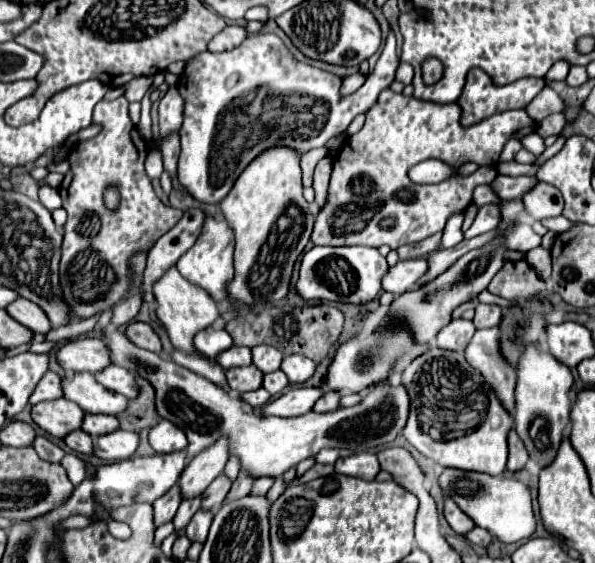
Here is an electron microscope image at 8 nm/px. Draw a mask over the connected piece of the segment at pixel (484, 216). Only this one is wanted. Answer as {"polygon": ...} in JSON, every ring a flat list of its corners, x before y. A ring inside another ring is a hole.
{"polygon":[[484,205,484,207,478,209,478,215,476,215,472,227,464,233,464,239,470,239,470,237,474,237,474,235,488,233,488,231,496,229,498,223,500,223,498,207,496,207,496,205]]}

